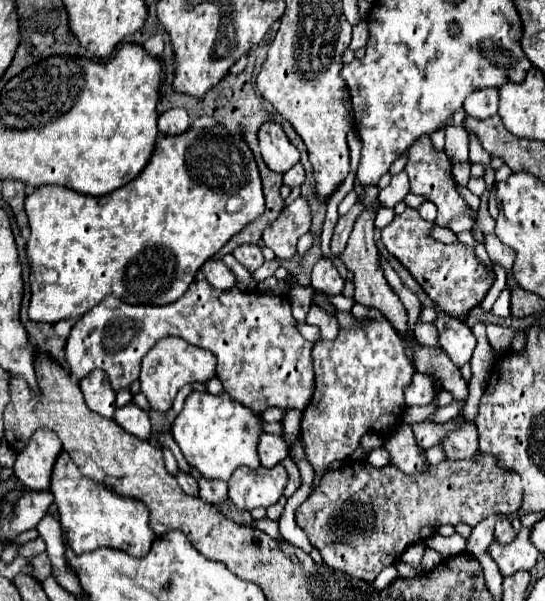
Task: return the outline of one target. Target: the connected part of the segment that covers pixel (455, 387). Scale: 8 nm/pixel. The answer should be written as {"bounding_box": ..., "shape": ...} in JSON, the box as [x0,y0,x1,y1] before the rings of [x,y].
{"bounding_box":[410,343,468,403],"shape":[[[420,343],[410,345],[410,349],[414,359],[414,369],[418,373],[434,377],[444,391],[452,393],[454,401],[458,403],[466,401],[468,397],[466,379],[460,375],[460,369],[448,359],[448,355],[442,349],[432,349]]]}

